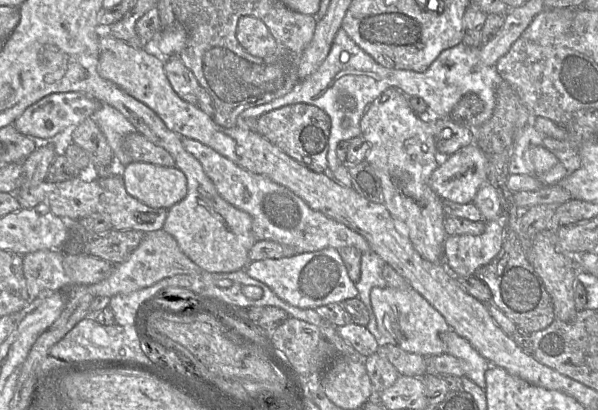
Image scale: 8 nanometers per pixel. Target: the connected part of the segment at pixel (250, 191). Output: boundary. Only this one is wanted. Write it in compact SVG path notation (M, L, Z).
M181 137L184 149L202 165L219 195L252 218L252 231L257 241L270 240L292 247L297 254L315 252L325 248L355 247L362 253L371 251L367 240L323 213L313 210L299 196L268 177L249 172L212 148L197 140Z

